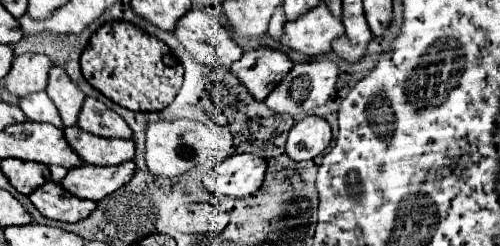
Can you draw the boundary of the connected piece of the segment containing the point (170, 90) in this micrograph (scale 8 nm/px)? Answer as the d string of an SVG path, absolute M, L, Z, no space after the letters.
M110 21L106 25L102 25L88 41L84 53L82 53L82 75L86 77L86 81L96 87L100 93L104 93L108 99L112 99L114 103L132 109L132 111L160 111L164 107L168 107L172 103L172 99L178 95L180 87L182 87L182 77L184 77L184 67L180 61L176 61L174 65L170 65L166 61L170 49L156 39L154 35L148 35L146 31L142 31L140 27L128 23L128 21Z

